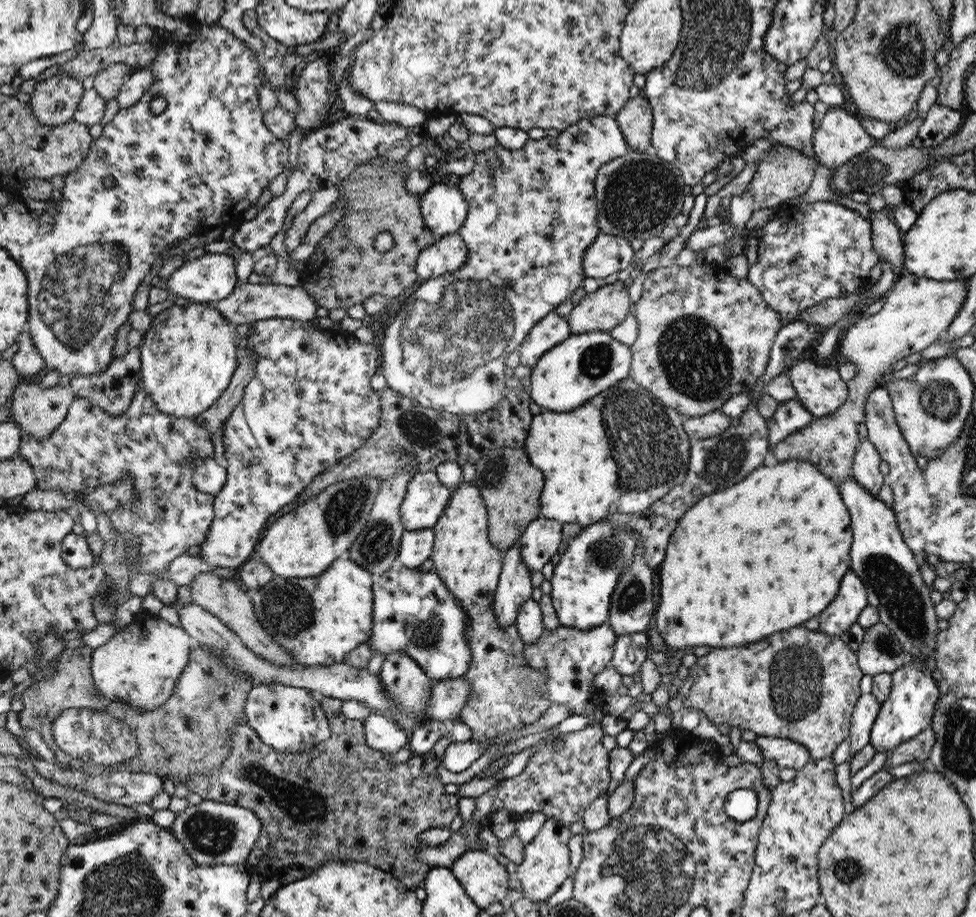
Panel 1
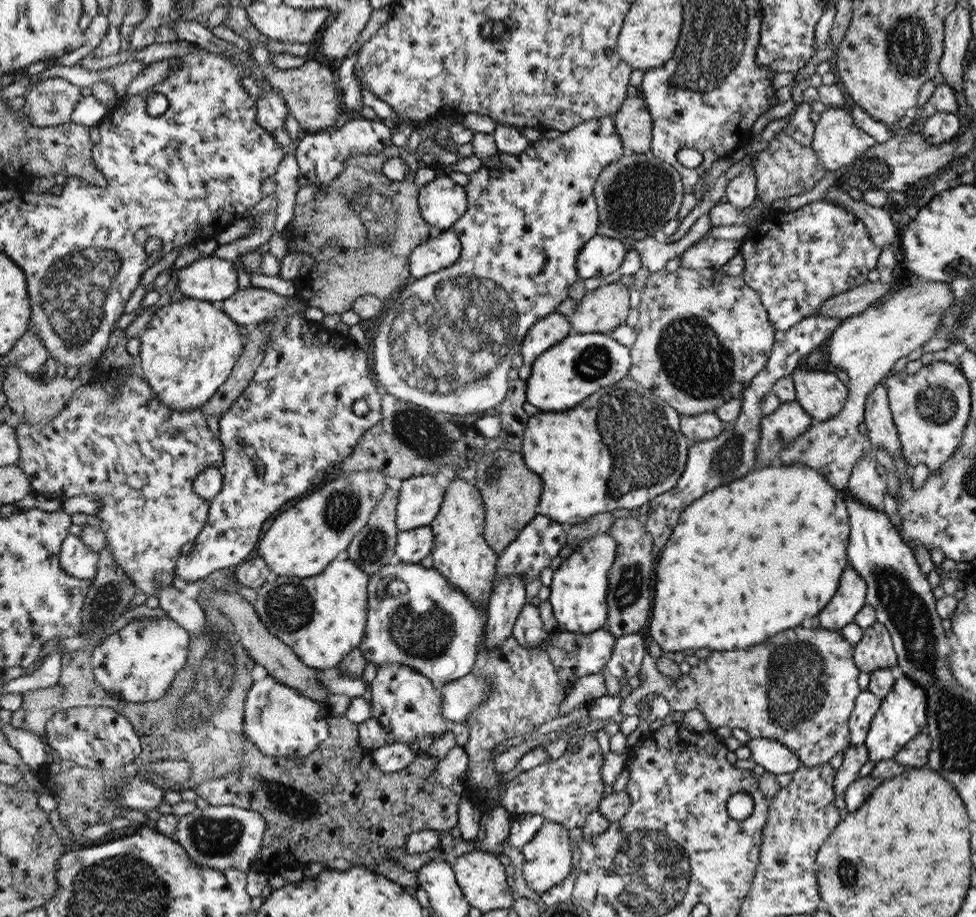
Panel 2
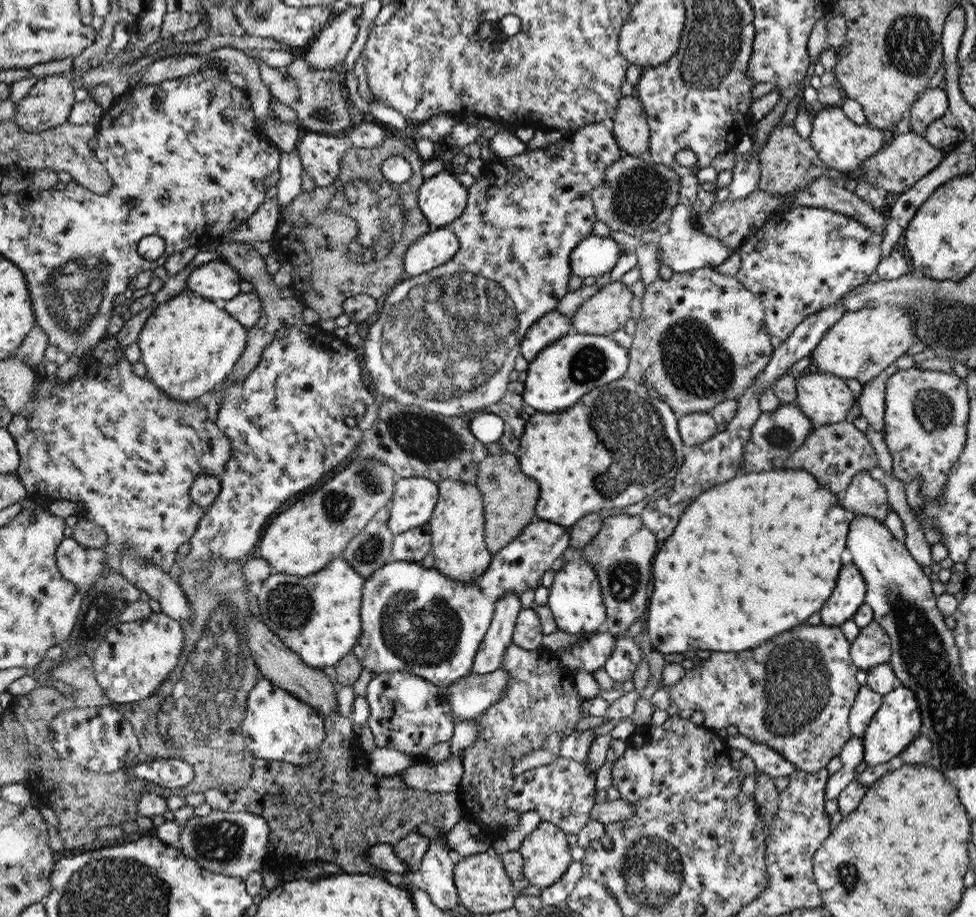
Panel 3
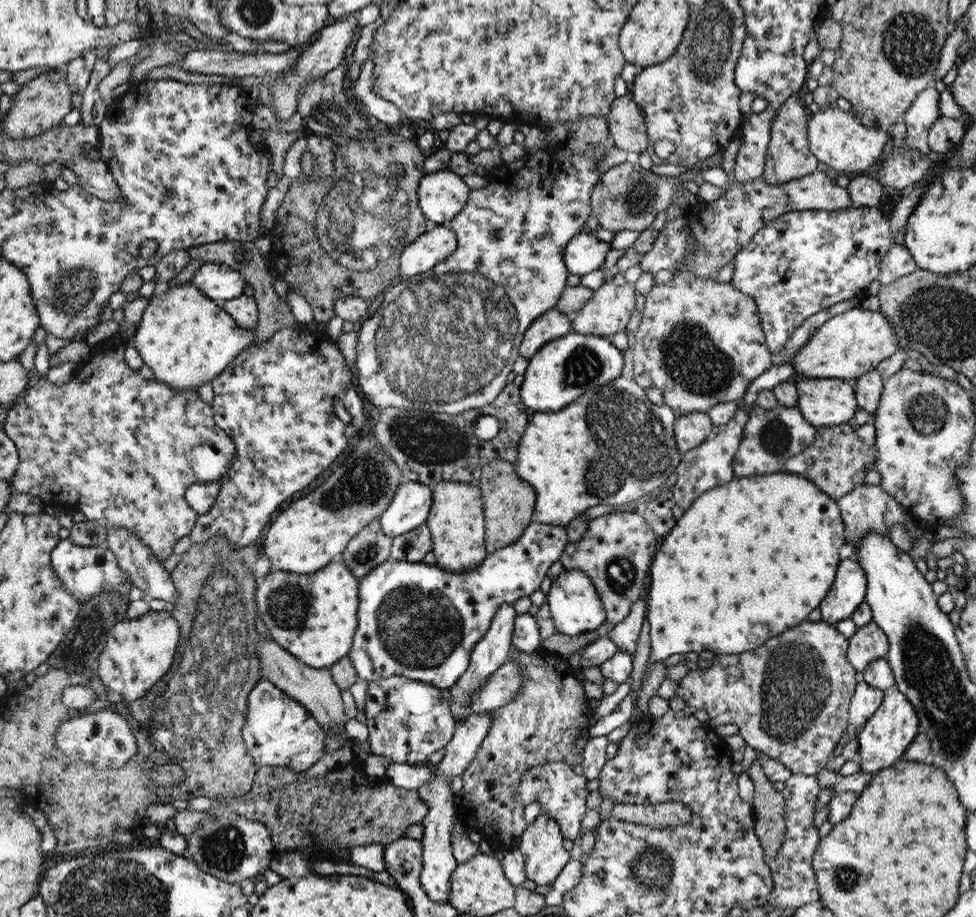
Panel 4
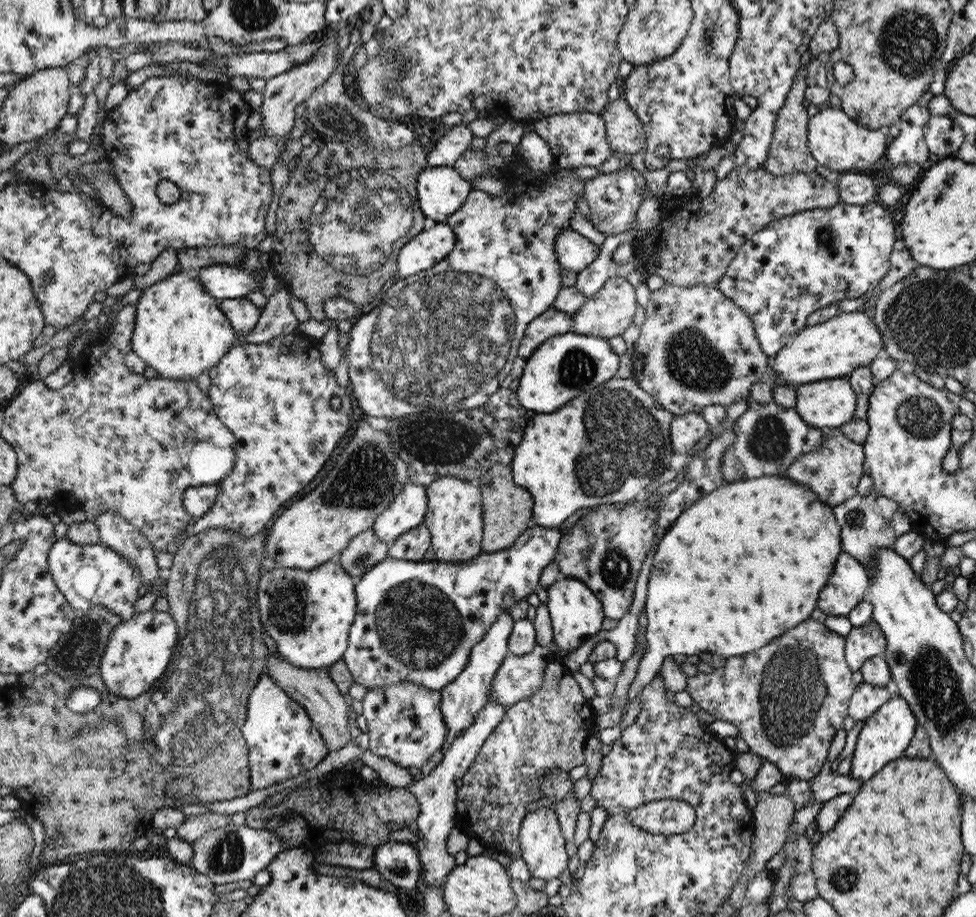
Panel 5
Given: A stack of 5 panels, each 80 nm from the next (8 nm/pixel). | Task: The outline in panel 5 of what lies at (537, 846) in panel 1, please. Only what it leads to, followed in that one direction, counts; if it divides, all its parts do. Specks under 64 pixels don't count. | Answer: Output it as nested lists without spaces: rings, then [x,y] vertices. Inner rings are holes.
[[[542,806],[533,812],[525,813],[521,821],[518,842],[522,860],[526,862],[531,876],[545,881],[560,876],[568,866],[568,854],[566,854],[565,836],[562,836],[562,825],[559,823],[559,818],[556,818],[555,810]]]

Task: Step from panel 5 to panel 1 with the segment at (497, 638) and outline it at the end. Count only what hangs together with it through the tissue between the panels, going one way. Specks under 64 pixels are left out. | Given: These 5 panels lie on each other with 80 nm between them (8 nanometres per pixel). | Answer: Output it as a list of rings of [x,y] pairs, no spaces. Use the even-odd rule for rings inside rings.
[[[516,542],[504,552],[502,574],[495,594],[494,611],[502,629],[515,624],[523,604],[530,600],[530,594],[530,570],[523,562]]]

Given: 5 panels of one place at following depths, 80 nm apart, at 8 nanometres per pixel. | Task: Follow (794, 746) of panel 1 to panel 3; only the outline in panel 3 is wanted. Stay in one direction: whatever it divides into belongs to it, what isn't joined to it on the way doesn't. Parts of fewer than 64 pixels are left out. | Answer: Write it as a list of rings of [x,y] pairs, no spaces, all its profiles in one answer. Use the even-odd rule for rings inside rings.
[[[740,734],[730,735],[727,739],[730,748],[740,750],[751,757],[756,764],[756,770],[769,774],[773,779],[789,777],[796,771],[796,767],[788,762],[788,759],[784,759],[782,755],[765,744],[756,744]]]

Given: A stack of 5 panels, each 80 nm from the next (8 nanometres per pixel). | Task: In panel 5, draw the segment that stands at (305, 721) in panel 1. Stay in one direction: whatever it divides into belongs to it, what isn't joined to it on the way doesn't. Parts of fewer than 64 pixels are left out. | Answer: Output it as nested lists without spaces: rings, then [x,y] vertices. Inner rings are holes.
[[[268,674],[252,692],[252,704],[248,704],[248,724],[244,724],[244,736],[248,736],[248,768],[251,771],[251,791],[264,790],[296,778],[316,768],[329,751],[322,733],[314,725],[307,709],[287,695]]]

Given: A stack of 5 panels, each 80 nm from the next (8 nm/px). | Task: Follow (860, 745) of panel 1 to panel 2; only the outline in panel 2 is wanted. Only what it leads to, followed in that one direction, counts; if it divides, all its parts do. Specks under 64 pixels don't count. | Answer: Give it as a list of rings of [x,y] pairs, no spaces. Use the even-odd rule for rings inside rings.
[[[869,690],[859,695],[851,712],[851,733],[853,745],[864,745],[872,719],[880,708],[881,699]]]

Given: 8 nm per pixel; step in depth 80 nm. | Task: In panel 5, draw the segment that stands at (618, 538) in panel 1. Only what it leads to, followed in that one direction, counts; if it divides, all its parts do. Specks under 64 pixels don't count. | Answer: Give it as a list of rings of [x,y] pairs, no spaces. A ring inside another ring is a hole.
[[[559,577],[557,581],[547,588],[549,616],[554,631],[554,643],[558,645],[558,652],[554,655],[560,657],[562,662],[567,660],[569,653],[578,649],[587,640],[596,636],[602,630],[602,601],[588,588],[584,581],[577,578]]]

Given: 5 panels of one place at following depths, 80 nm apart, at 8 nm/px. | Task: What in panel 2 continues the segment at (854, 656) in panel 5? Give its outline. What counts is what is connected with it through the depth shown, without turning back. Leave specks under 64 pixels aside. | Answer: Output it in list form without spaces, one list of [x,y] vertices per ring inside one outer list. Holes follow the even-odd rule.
[[[876,621],[863,632],[862,640],[853,647],[855,664],[867,673],[878,669],[896,668],[898,659],[896,659],[896,651],[888,630]]]

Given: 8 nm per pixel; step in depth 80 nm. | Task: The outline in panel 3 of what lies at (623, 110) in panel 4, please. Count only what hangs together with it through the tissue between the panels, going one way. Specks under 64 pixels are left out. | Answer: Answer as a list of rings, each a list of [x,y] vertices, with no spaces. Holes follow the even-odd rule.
[[[630,95],[619,100],[618,110],[610,119],[620,149],[627,155],[645,156],[651,147],[650,121],[640,99]]]

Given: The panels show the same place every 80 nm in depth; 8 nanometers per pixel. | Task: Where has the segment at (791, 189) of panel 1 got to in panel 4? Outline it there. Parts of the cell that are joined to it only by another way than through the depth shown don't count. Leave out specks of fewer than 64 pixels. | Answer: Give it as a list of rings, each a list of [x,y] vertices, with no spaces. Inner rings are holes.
[[[798,92],[789,96],[771,123],[771,142],[768,144],[767,163],[763,171],[763,178],[770,185],[786,184],[790,180],[804,178],[822,168],[819,160],[810,151],[807,136],[807,122],[810,114],[803,102],[802,94],[803,92]]]

